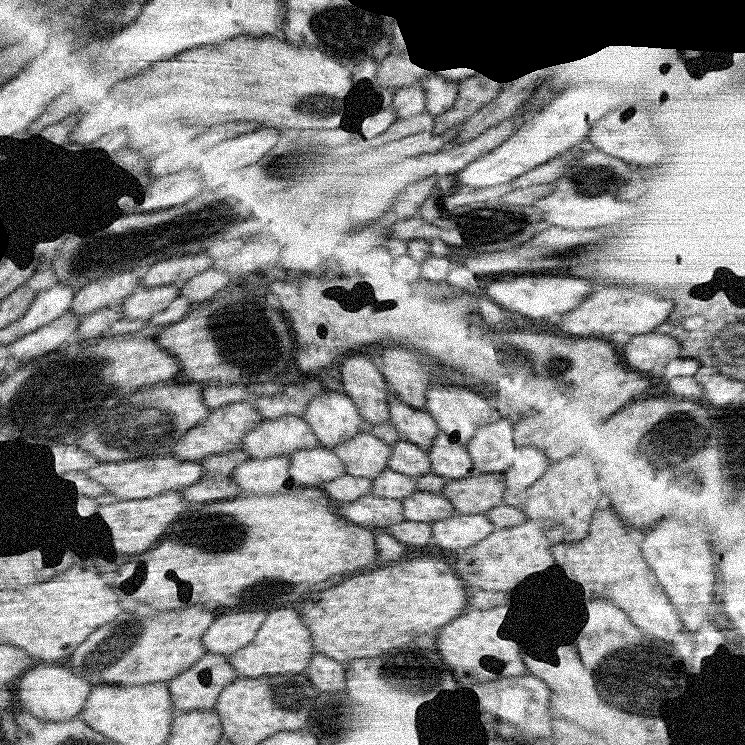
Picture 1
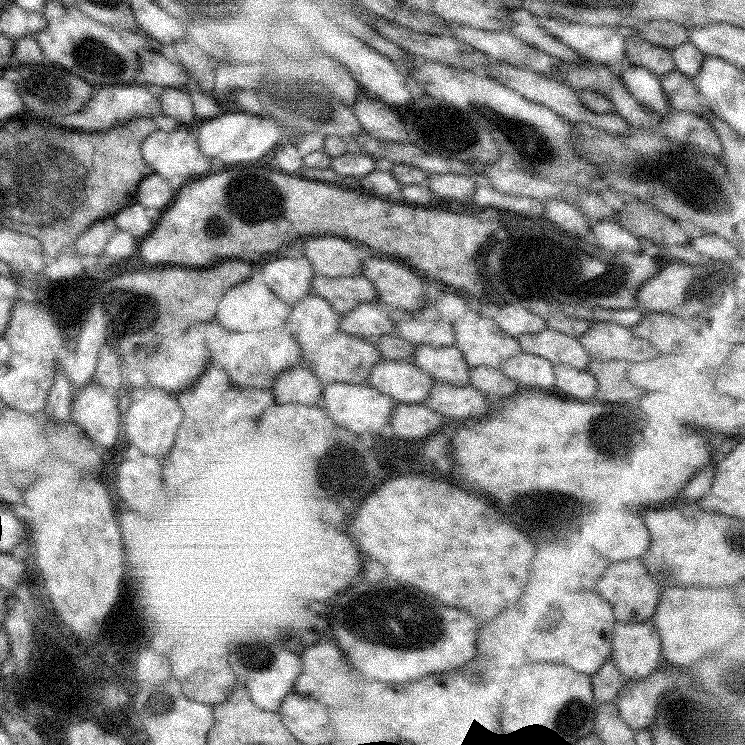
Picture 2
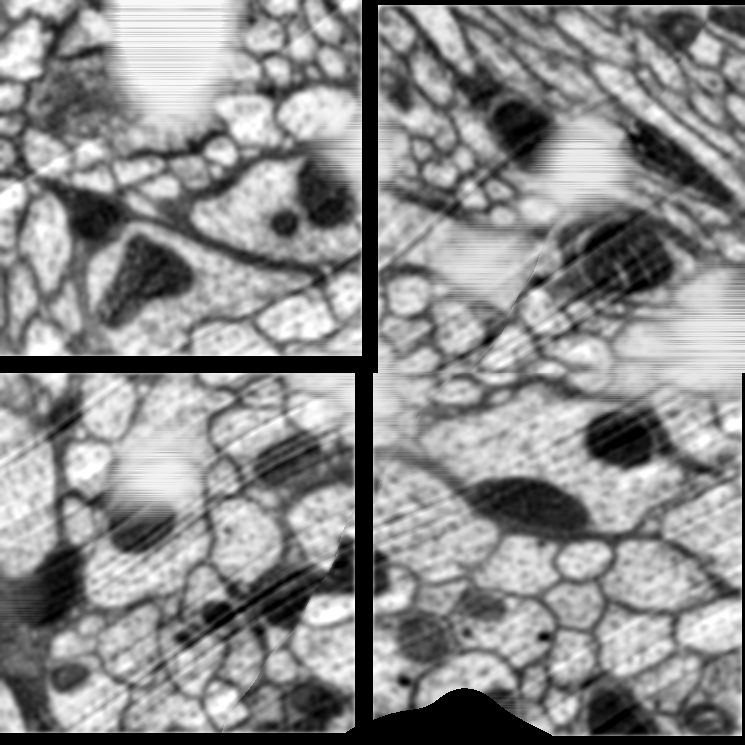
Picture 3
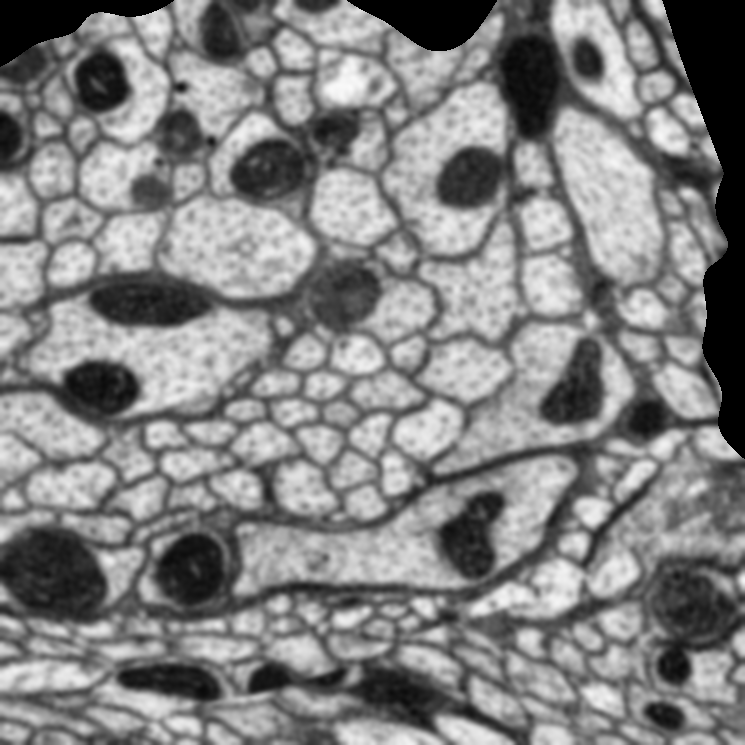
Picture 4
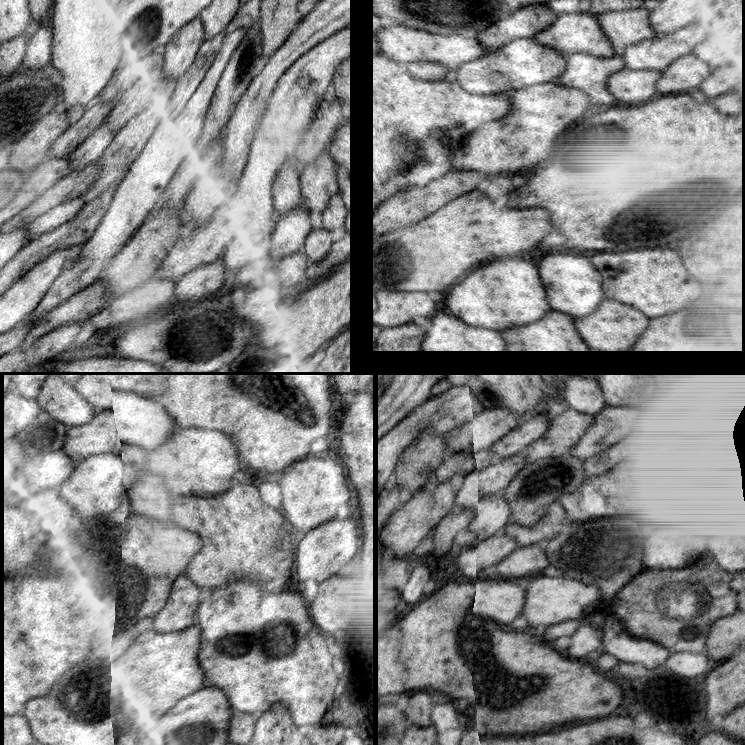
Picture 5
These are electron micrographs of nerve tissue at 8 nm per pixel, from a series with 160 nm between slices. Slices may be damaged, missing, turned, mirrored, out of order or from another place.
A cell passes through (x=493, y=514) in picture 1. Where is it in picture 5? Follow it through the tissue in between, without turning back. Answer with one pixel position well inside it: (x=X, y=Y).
(x=148, y=496)

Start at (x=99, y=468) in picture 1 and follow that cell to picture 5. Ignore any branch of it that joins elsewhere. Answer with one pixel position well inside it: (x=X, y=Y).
(x=525, y=63)

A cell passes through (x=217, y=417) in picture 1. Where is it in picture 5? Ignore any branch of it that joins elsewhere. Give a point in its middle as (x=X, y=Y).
(x=580, y=33)

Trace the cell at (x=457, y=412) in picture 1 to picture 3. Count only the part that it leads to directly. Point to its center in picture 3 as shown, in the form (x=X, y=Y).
(x=349, y=294)

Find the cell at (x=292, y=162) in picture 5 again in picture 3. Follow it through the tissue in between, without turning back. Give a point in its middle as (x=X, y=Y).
(x=427, y=69)

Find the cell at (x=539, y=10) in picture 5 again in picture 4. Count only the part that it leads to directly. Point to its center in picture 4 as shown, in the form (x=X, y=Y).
(x=99, y=527)

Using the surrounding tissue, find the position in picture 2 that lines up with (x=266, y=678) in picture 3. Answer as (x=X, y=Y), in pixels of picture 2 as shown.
(x=327, y=736)

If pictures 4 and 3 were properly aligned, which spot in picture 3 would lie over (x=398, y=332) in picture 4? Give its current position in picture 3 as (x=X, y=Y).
(x=251, y=415)

